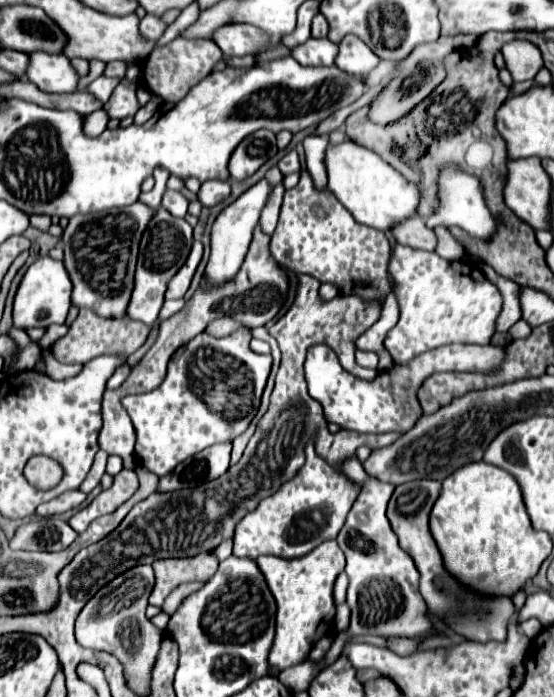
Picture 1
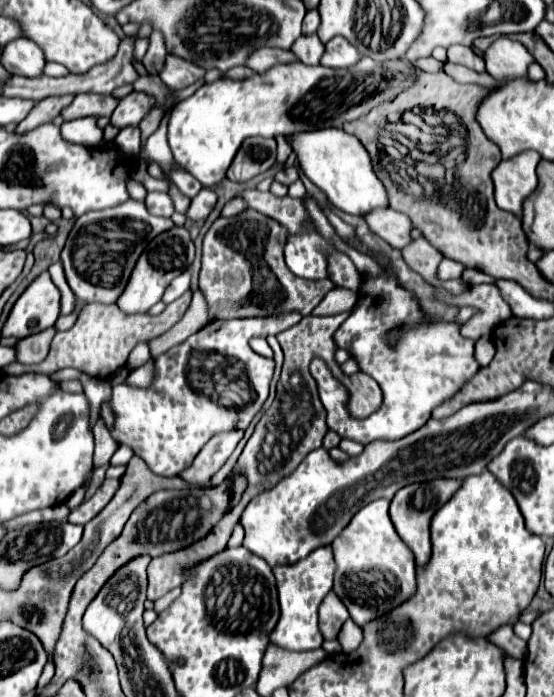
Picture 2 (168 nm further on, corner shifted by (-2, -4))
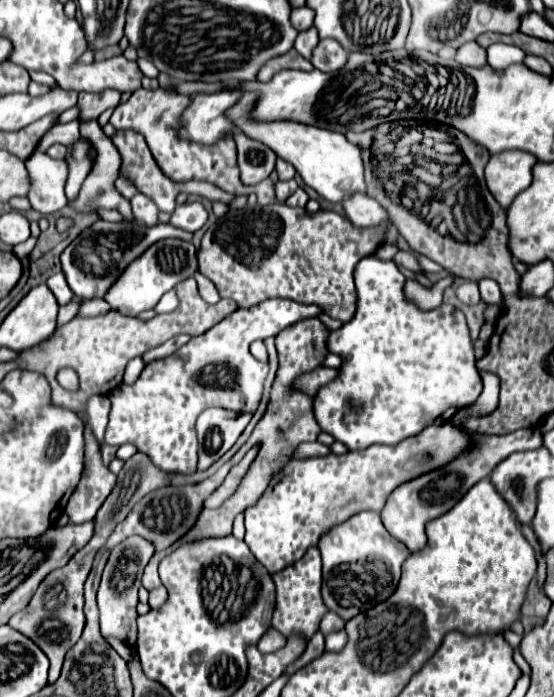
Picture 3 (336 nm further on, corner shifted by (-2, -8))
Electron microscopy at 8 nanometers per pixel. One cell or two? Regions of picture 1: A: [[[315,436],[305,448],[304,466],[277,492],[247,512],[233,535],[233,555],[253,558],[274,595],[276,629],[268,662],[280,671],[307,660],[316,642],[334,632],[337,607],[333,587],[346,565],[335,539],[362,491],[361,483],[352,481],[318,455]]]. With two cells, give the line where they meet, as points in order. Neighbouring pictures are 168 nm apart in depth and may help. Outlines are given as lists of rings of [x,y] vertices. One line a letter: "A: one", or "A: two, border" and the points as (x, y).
A: two, border (334, 539), (323, 541), (299, 557), (283, 558), (278, 555), (262, 554), (256, 560)

